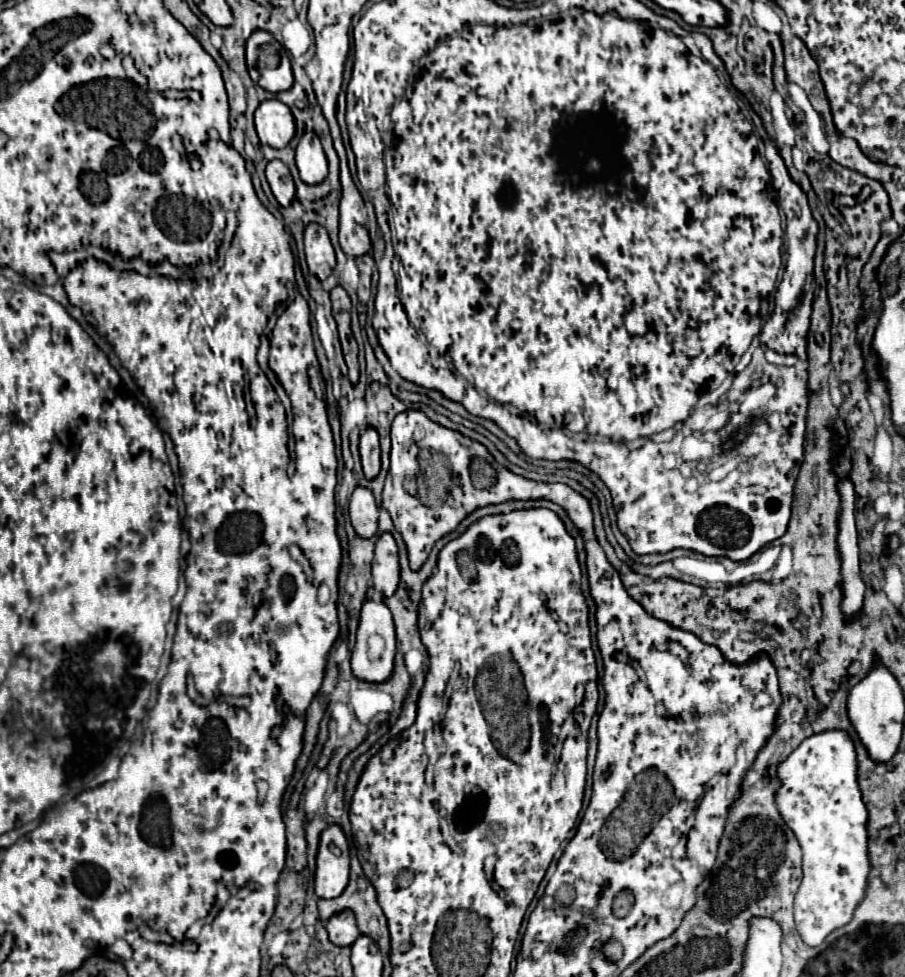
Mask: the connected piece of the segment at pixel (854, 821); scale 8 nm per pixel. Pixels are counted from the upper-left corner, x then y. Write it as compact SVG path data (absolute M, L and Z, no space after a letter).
M824 731L804 739L780 765L776 777L780 787L774 795L776 807L784 823L794 831L802 847L804 879L794 901L794 919L802 941L810 947L820 945L828 933L846 925L854 907L864 895L868 877L868 851L866 851L866 807L856 783L856 751L854 743L844 731Z

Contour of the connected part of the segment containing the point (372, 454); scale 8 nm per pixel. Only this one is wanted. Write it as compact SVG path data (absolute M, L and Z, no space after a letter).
M368 427L366 431L360 433L358 449L360 449L360 459L366 479L374 479L374 475L378 475L380 471L380 443L374 427Z

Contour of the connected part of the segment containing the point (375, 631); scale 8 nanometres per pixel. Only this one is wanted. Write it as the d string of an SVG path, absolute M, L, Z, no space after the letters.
M368 599L362 605L360 621L358 621L358 633L356 633L356 645L352 649L352 671L358 679L380 683L386 681L392 673L394 665L394 649L396 649L396 635L394 635L394 623L390 609L380 599Z

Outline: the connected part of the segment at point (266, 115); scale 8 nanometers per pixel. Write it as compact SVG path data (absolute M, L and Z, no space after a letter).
M266 99L254 113L256 131L264 145L282 149L294 137L294 117L290 109L278 99Z

